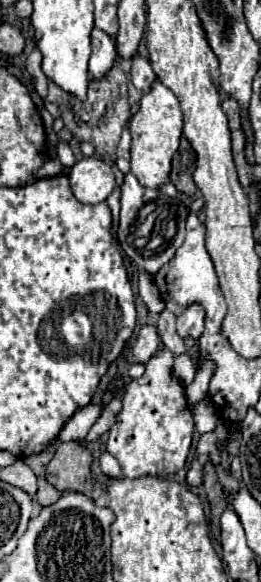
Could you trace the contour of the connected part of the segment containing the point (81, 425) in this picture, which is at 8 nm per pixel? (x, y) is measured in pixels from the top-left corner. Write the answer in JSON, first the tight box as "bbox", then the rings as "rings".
{"bbox":[60,403,102,441],"rings":[[[90,403],[82,409],[78,409],[70,421],[64,425],[64,429],[60,431],[60,439],[62,441],[72,441],[72,439],[84,439],[86,433],[90,431],[90,427],[98,421],[102,413],[102,403]]]}

